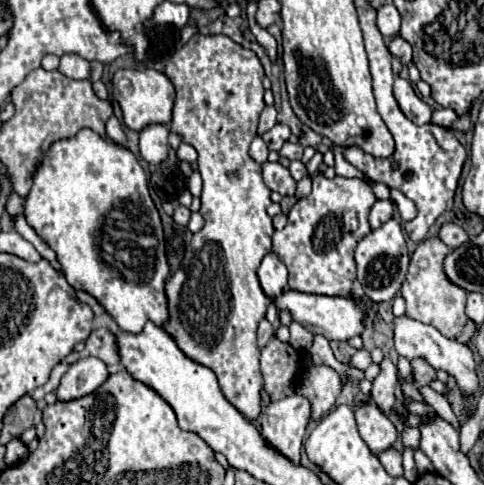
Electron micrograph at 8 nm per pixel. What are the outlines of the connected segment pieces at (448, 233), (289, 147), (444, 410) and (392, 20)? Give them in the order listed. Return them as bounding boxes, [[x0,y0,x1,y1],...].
[[438,222,468,248],[280,142,304,160],[422,388,460,430],[378,4,402,36]]

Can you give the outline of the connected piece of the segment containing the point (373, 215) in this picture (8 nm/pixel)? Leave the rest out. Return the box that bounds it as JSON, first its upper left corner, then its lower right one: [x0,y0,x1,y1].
[370,200,392,228]

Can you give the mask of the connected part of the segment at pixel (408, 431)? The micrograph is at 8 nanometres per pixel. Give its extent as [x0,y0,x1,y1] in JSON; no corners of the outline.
[402,426,420,448]

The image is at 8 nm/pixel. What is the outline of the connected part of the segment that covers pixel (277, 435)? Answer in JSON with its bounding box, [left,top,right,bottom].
[260,394,310,464]

